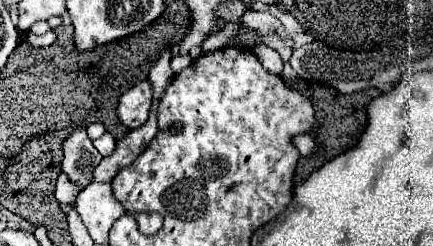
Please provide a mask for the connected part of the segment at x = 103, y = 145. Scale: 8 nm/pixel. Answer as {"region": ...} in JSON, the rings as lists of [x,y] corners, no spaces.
{"region":[[[105,132],[101,138],[97,138],[95,142],[95,148],[101,152],[101,156],[111,156],[113,152],[115,152],[115,144],[117,144],[117,140],[113,138],[113,134],[109,134],[109,132]]]}

